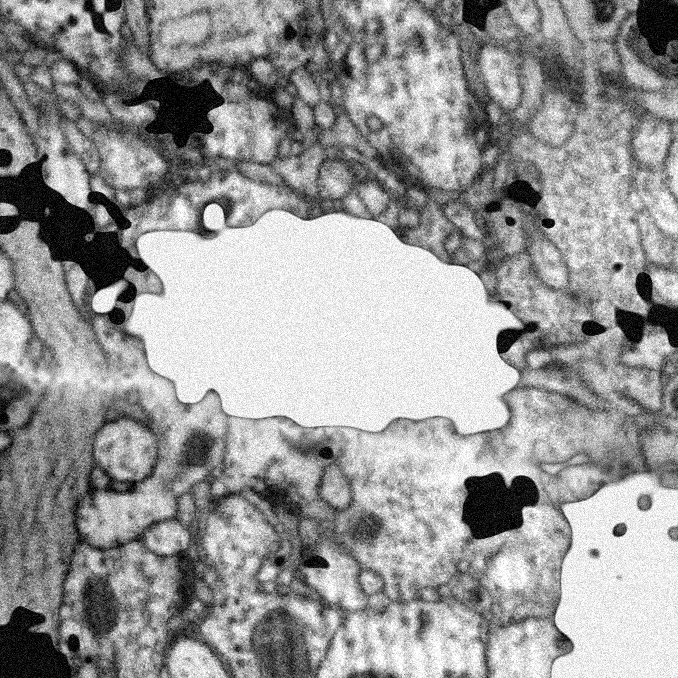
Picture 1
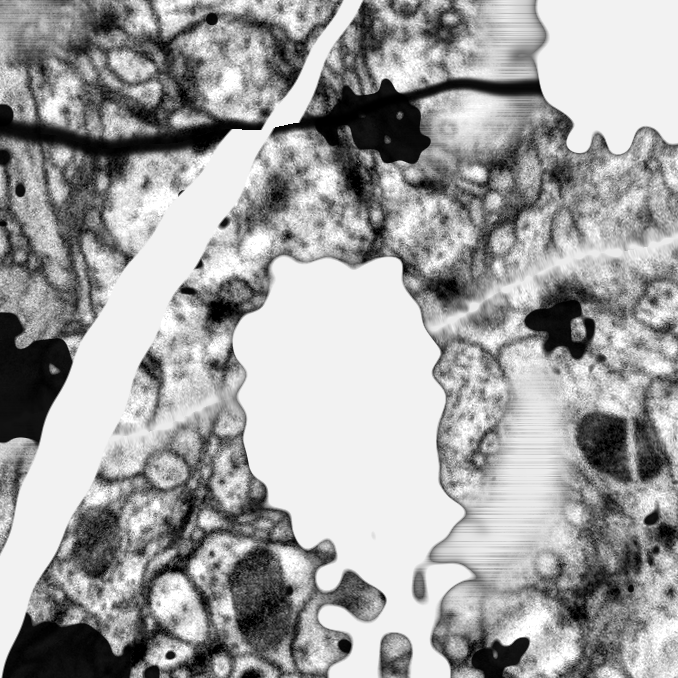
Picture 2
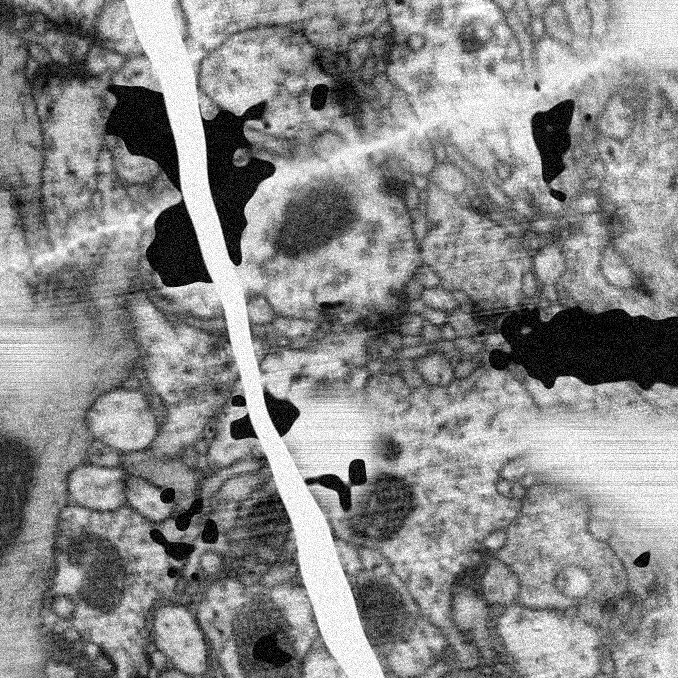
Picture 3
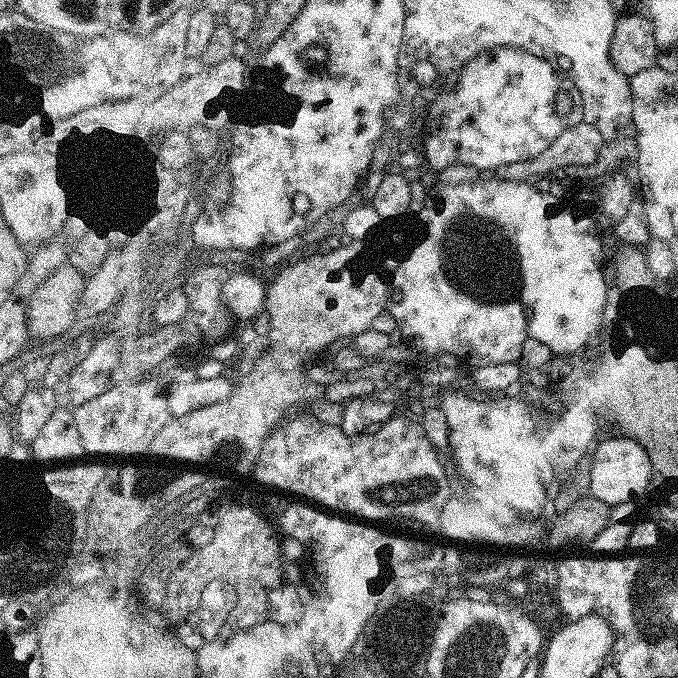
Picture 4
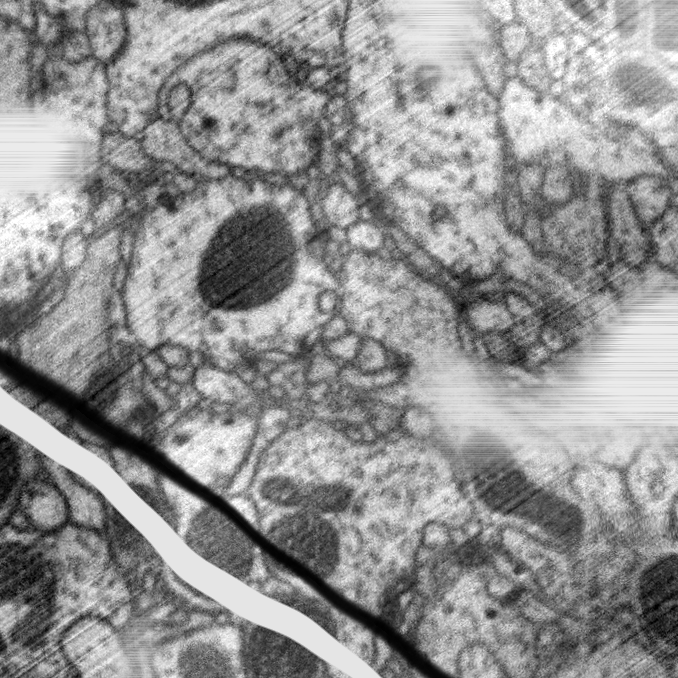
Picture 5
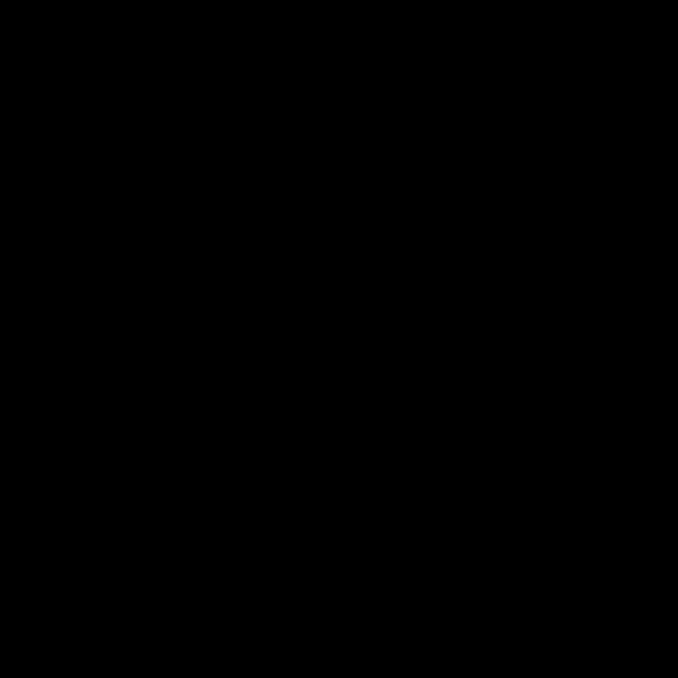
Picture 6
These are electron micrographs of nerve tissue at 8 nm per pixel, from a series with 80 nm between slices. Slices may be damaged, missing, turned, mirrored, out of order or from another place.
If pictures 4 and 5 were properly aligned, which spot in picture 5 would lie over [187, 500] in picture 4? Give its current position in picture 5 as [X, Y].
[522, 554]

